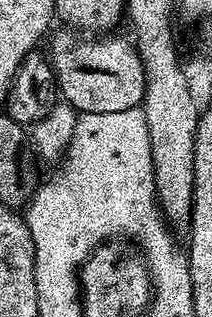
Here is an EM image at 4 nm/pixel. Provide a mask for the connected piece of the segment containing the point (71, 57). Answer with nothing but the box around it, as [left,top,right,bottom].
[48,28,146,116]

